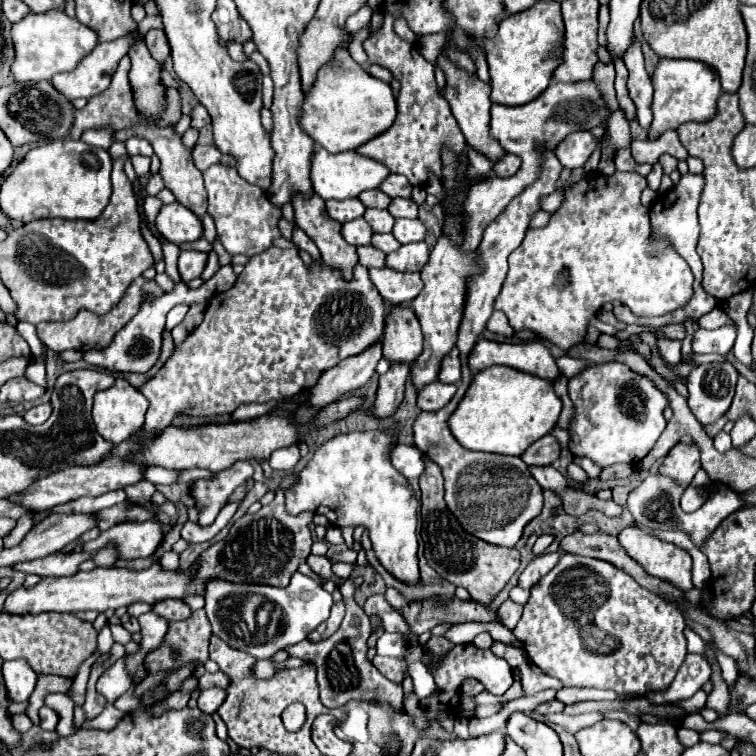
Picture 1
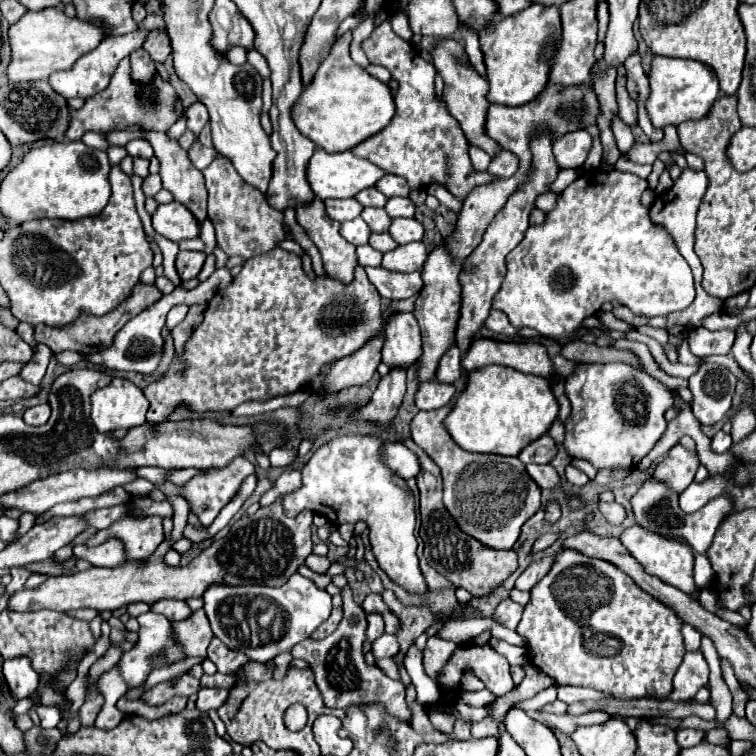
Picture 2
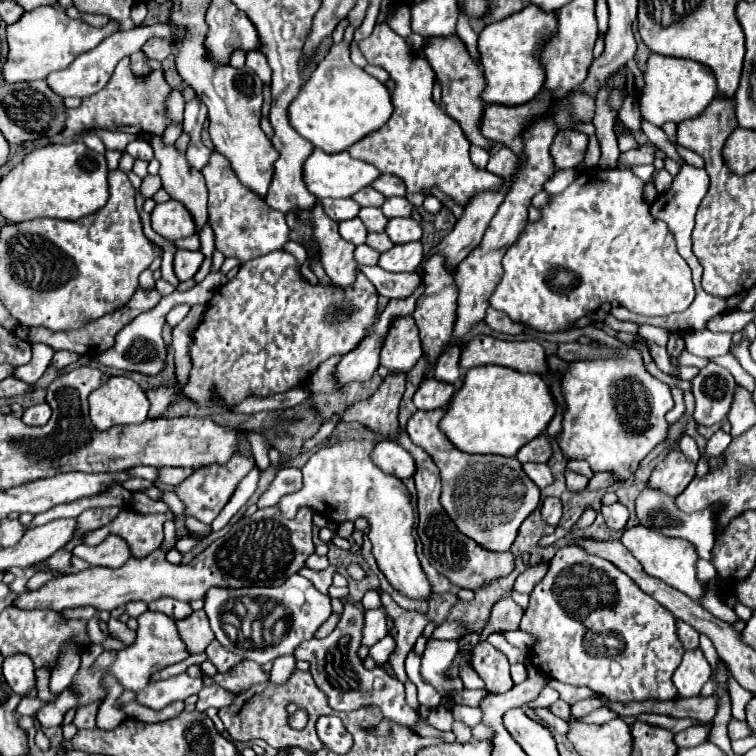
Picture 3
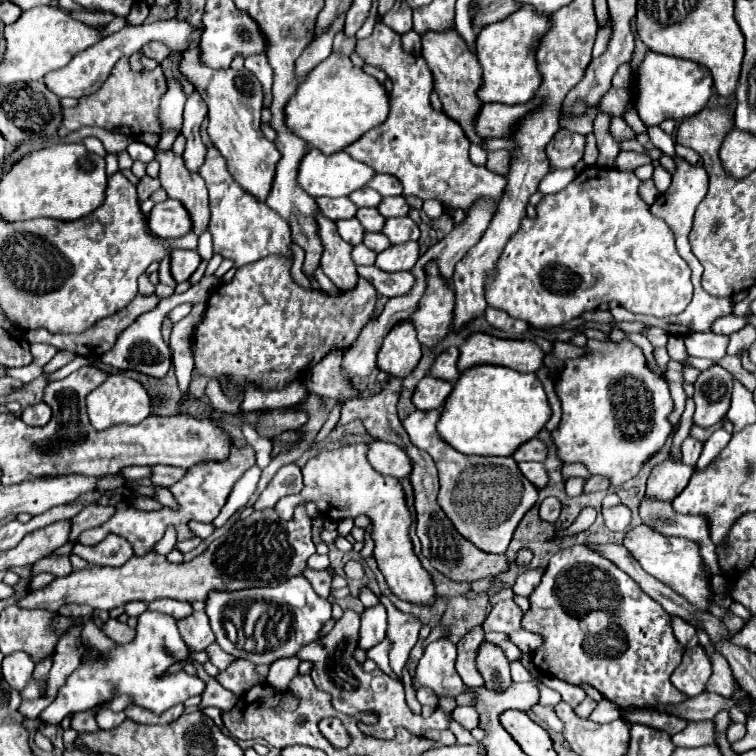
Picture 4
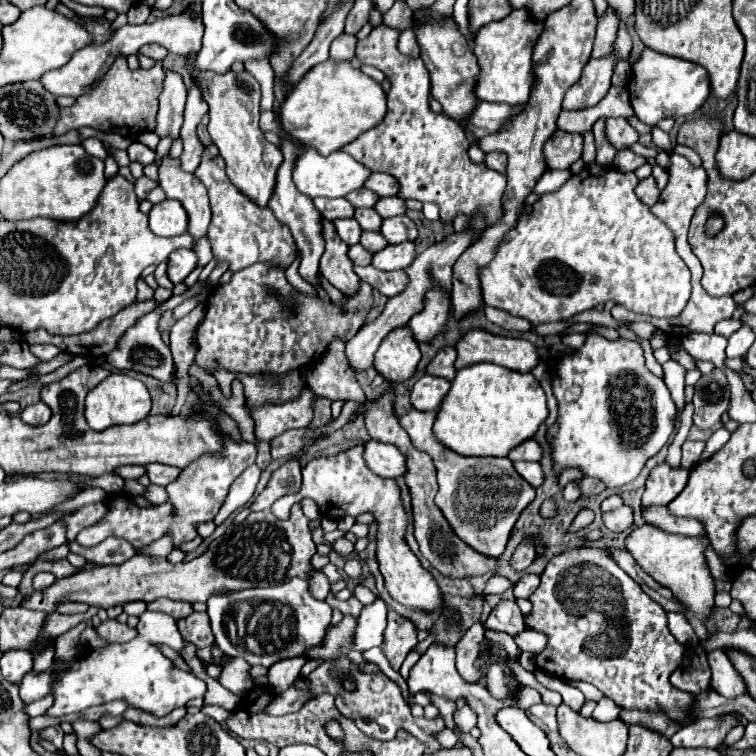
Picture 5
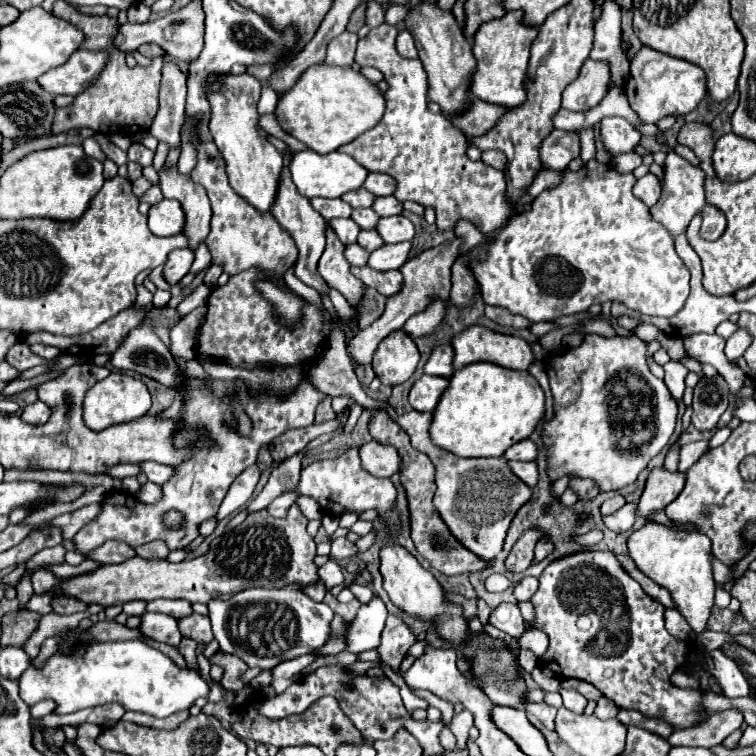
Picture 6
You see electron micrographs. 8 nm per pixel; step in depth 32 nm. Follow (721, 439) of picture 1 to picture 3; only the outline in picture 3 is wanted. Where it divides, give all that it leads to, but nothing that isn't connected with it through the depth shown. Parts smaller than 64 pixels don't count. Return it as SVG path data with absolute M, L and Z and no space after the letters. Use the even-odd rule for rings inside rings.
M720 429L714 436L712 436L712 438L710 438L710 440L708 440L706 454L708 454L708 456L720 456L720 454L728 448L730 442L732 442L731 435Z

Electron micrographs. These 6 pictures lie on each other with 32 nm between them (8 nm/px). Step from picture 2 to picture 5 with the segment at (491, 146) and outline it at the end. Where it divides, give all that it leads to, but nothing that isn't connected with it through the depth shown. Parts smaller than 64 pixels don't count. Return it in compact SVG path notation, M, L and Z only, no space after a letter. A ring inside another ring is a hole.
M444 20L440 24L424 24L422 28L416 28L414 24L412 28L418 36L422 60L430 72L432 96L442 104L446 116L464 124L464 120L468 120L468 114L472 114L472 108L476 108L478 104L474 96L474 88L478 82L478 72L480 72L478 60L468 40L458 32L454 20Z

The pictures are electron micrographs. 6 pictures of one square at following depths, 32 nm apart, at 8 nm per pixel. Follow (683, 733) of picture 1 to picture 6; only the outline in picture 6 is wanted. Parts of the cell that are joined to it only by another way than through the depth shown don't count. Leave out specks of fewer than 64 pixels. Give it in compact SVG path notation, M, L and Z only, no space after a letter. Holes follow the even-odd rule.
M726 710L718 712L714 716L708 716L702 720L702 724L696 724L696 728L684 728L680 732L674 732L668 742L672 746L704 746L712 748L716 744L722 744L722 740L740 728L742 714L740 710Z

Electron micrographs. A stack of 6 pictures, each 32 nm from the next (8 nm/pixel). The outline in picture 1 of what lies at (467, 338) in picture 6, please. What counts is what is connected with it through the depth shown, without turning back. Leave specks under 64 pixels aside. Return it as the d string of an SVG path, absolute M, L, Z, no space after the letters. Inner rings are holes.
M478 340L468 356L472 372L482 372L484 368L502 364L512 366L528 374L536 374L546 380L560 378L554 356L542 342L522 342L522 344L498 344L490 340Z

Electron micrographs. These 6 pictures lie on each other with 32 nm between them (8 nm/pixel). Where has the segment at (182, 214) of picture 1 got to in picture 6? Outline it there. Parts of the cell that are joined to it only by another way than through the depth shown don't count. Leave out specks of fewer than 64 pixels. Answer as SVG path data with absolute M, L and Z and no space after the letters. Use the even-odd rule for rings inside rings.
M162 200L148 212L148 226L156 236L174 236L184 230L184 210L176 200Z

